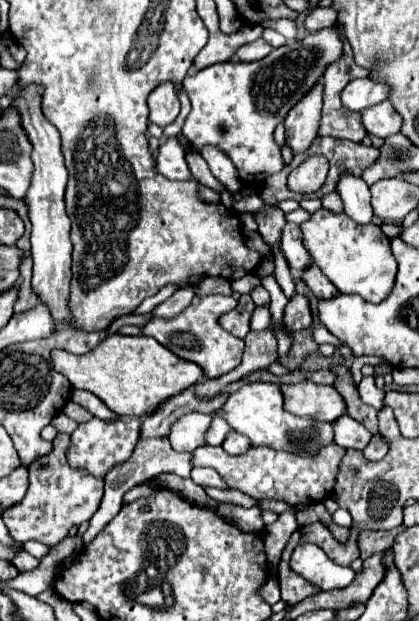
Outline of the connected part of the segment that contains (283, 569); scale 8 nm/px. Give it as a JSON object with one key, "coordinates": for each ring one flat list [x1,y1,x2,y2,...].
{"coordinates":[[282,552,282,558,280,558,280,564,278,564,278,582,284,580,284,594,282,594,282,600,286,600,288,604,298,604,302,602,304,598,312,596,318,592,318,588,314,588,312,584,308,584,302,576,294,574,290,570,290,554,292,552]]}

